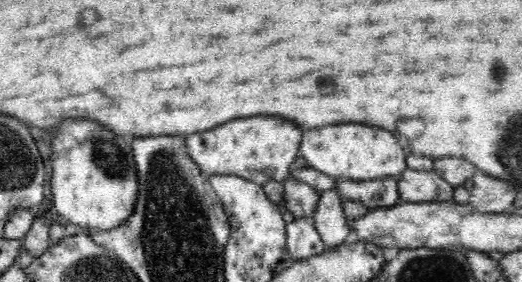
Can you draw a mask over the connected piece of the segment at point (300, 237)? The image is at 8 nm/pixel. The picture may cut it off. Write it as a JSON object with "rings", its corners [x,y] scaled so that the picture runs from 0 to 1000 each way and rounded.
{"rings":[[[596,773],[561,780],[550,801],[550,865],[554,865],[554,901],[561,929],[577,929],[592,908],[611,908],[623,887],[630,887],[603,801],[603,780]]]}

